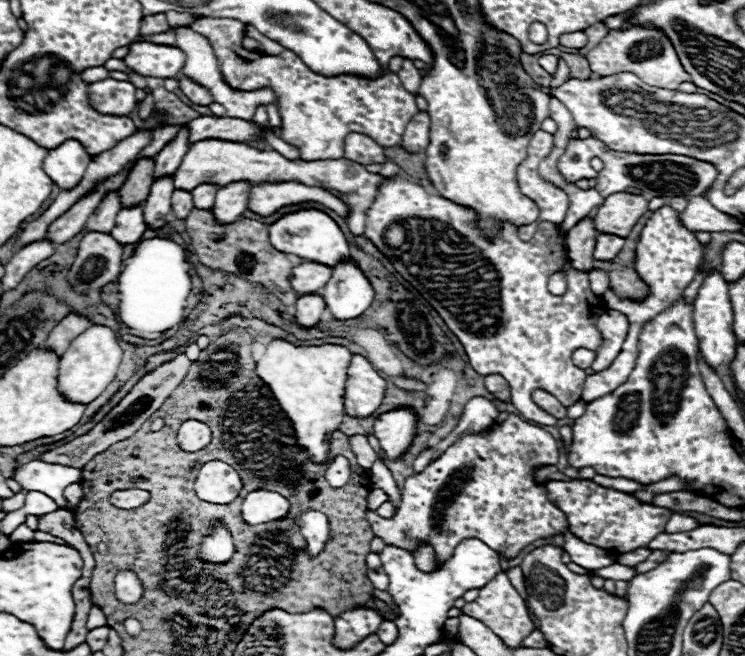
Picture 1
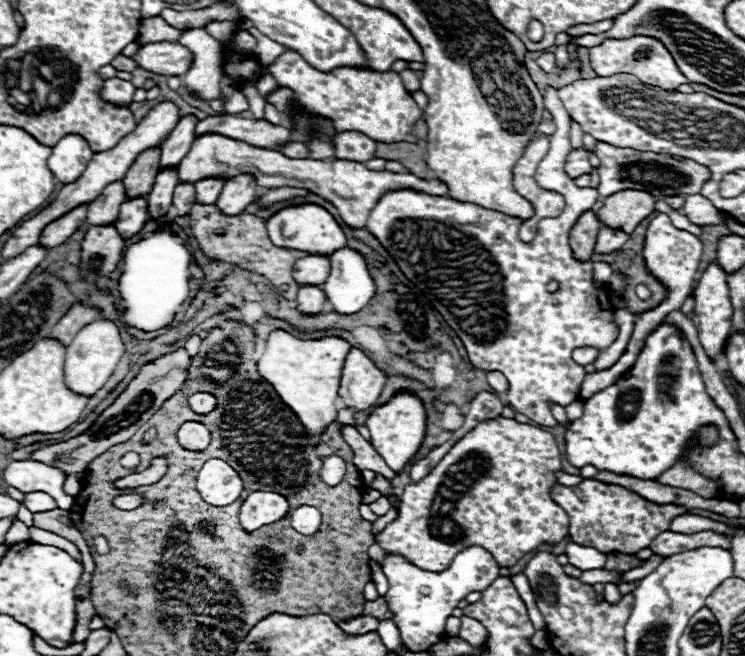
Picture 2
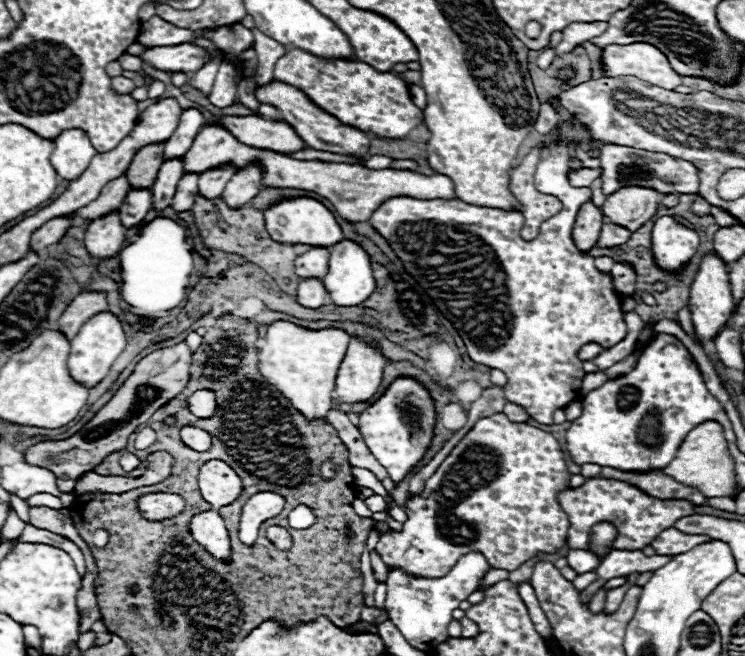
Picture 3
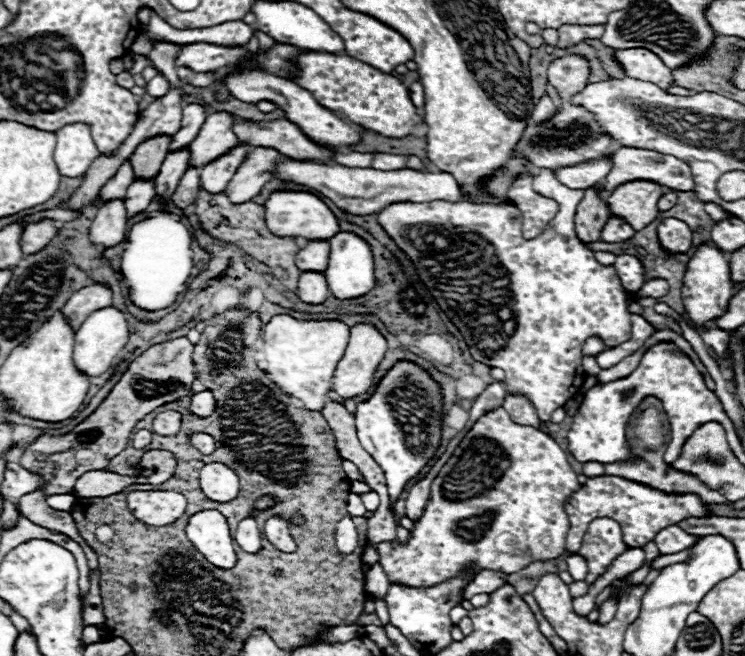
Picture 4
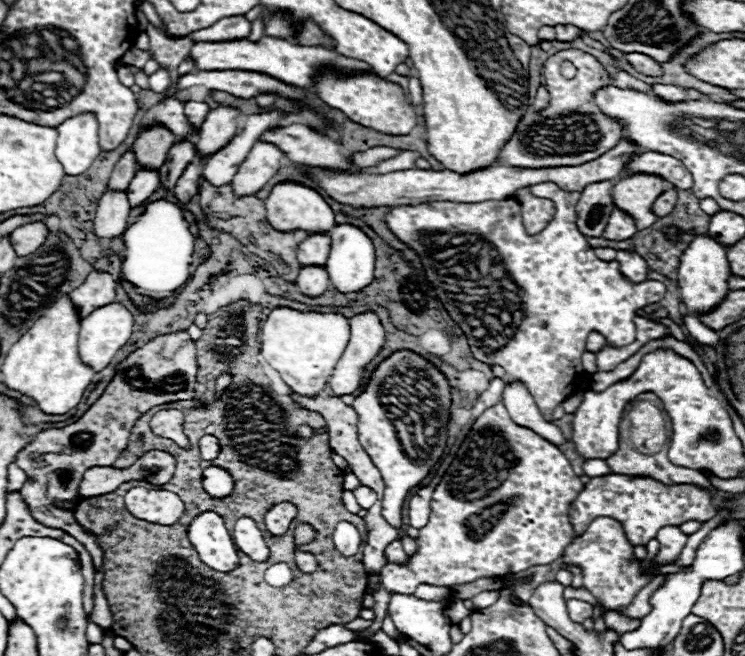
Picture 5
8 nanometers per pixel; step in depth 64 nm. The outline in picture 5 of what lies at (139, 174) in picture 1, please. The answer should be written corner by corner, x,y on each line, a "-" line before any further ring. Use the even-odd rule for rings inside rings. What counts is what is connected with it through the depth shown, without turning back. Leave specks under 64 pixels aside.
150,126
148,130
142,130
132,144
138,166
158,170
176,140
178,138
164,126

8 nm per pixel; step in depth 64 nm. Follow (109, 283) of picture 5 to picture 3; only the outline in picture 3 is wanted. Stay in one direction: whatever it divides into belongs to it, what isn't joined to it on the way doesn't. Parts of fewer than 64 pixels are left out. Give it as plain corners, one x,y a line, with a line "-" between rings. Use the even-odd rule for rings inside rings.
80,292
60,316
58,328
72,340
88,318
92,318
98,312
104,312
106,308
108,308
106,292

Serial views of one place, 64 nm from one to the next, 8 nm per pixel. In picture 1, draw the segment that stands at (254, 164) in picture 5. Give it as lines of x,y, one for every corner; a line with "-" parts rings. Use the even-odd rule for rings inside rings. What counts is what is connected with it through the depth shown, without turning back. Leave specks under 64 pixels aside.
238,180
220,188
212,208
216,222
224,224
224,222
238,220
248,208
248,196
250,196
250,182
246,180

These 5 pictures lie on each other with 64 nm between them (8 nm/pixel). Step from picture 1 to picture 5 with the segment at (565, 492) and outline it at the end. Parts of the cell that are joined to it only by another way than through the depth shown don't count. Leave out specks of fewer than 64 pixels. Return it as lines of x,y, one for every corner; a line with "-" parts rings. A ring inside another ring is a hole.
608,474
592,478
570,506
570,522
580,536
594,518
608,516
624,526
624,534
632,546
646,546
664,526
680,526
688,520
708,522
716,516
716,506
706,488
694,484
662,484
650,476

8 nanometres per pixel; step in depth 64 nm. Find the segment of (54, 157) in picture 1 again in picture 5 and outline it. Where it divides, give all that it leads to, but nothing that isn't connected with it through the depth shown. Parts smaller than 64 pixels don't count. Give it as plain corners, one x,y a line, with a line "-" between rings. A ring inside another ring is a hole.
78,114
58,126
56,158
68,176
86,172
100,152
98,120
94,114

